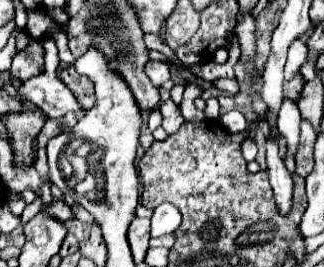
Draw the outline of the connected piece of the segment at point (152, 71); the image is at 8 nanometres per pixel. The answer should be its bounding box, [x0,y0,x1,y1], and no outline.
[144,62,170,88]

